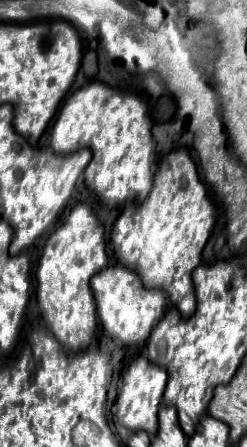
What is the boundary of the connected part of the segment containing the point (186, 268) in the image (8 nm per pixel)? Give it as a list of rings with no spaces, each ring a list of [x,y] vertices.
[[[186,149],[160,161],[148,199],[142,205],[132,203],[130,209],[132,217],[128,219],[126,207],[112,229],[112,245],[120,265],[138,273],[146,289],[162,289],[180,315],[188,319],[196,309],[192,271],[200,265],[200,253],[210,237],[216,213]]]

